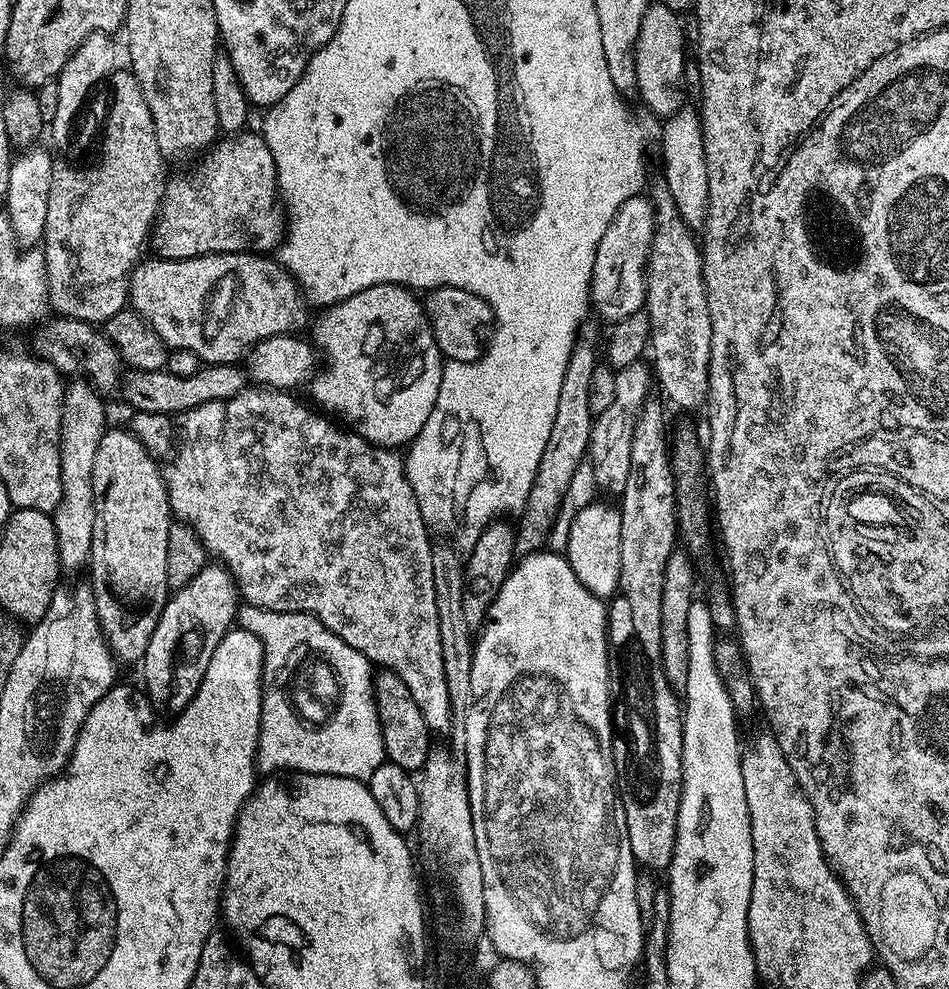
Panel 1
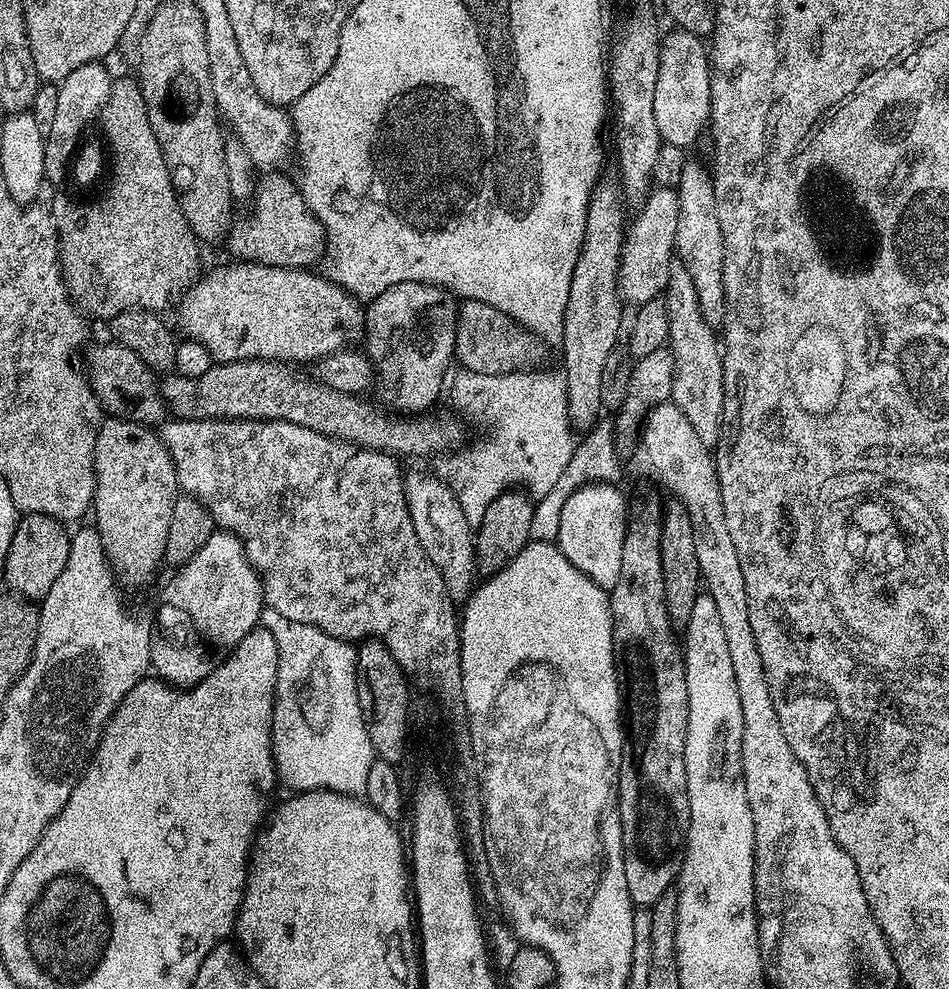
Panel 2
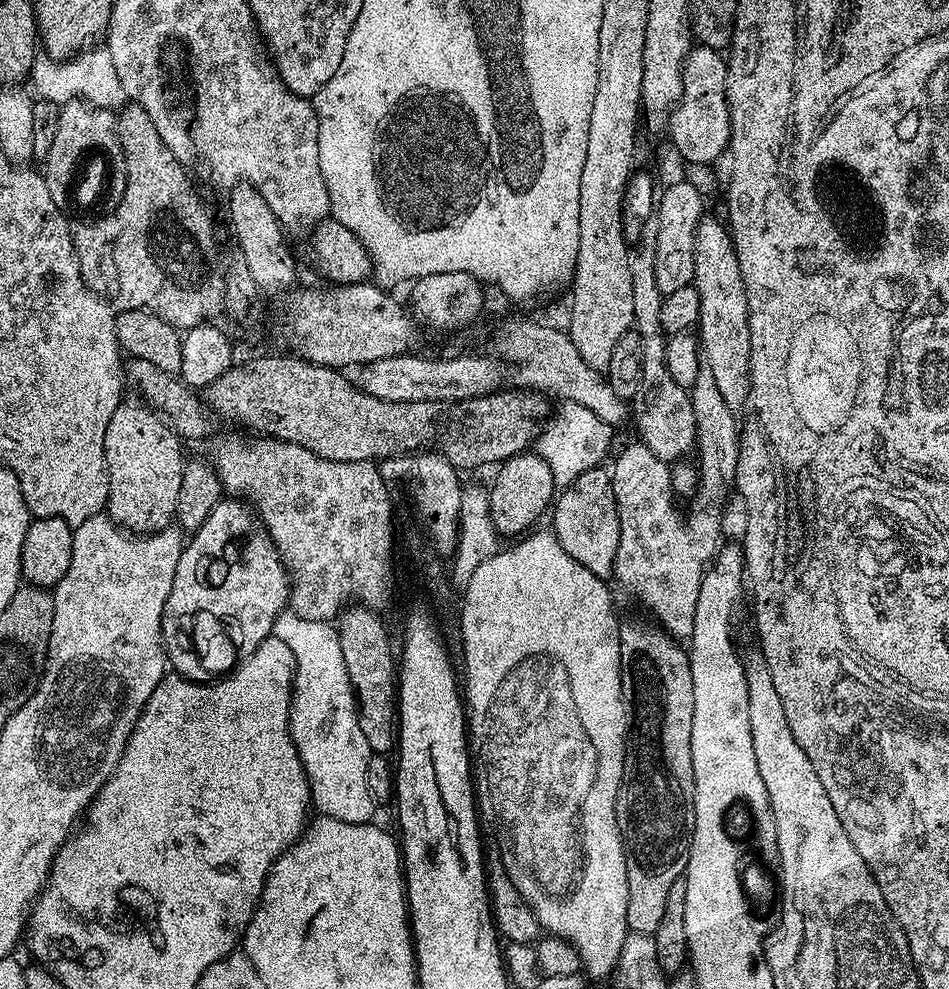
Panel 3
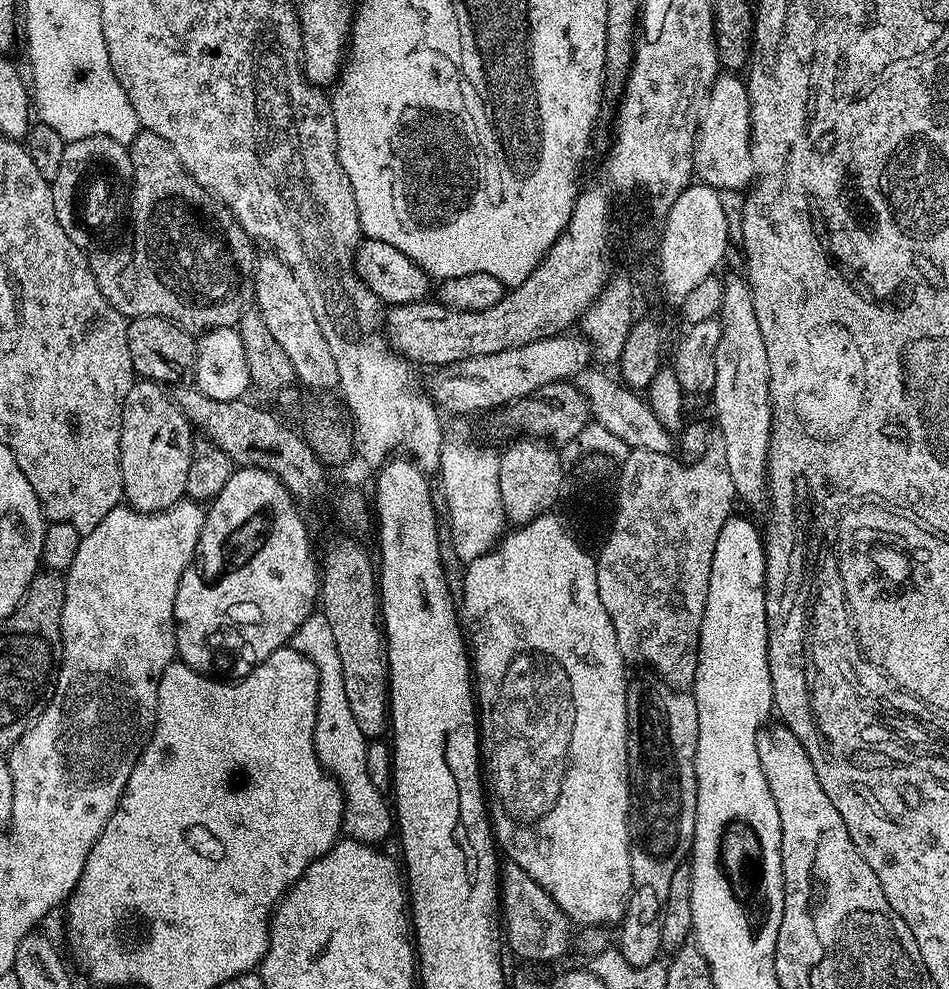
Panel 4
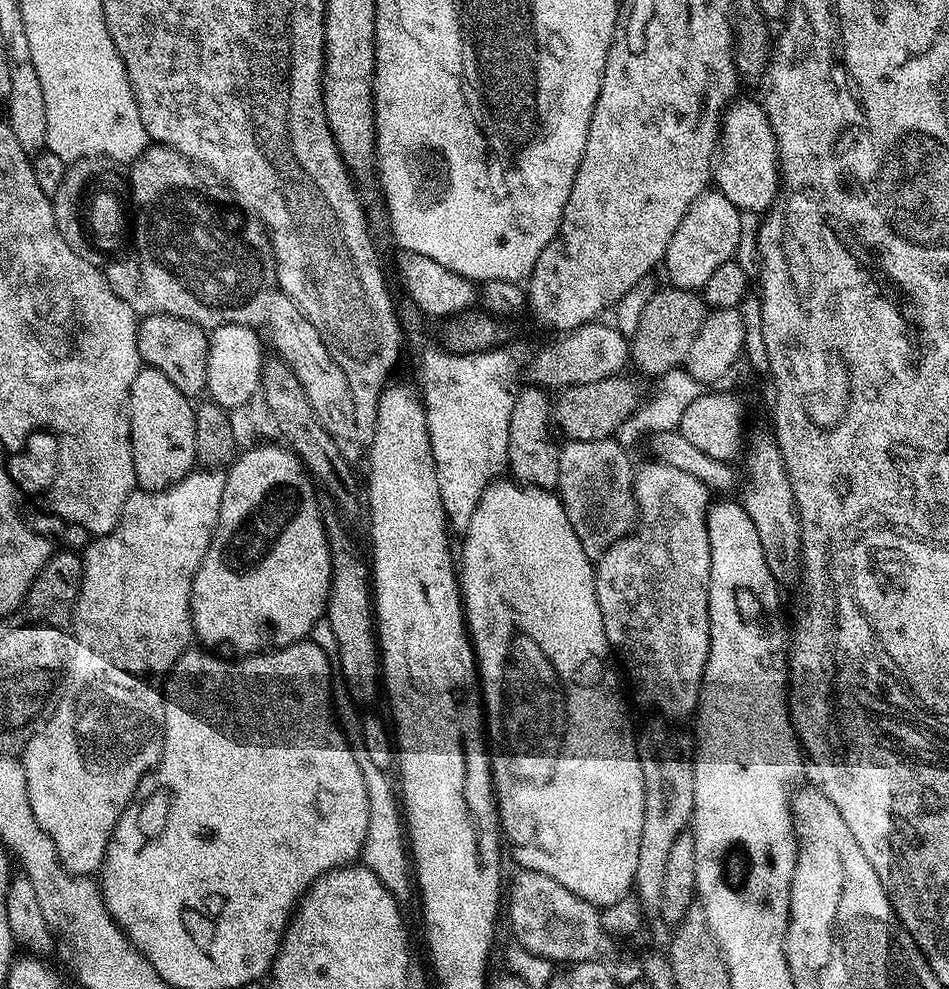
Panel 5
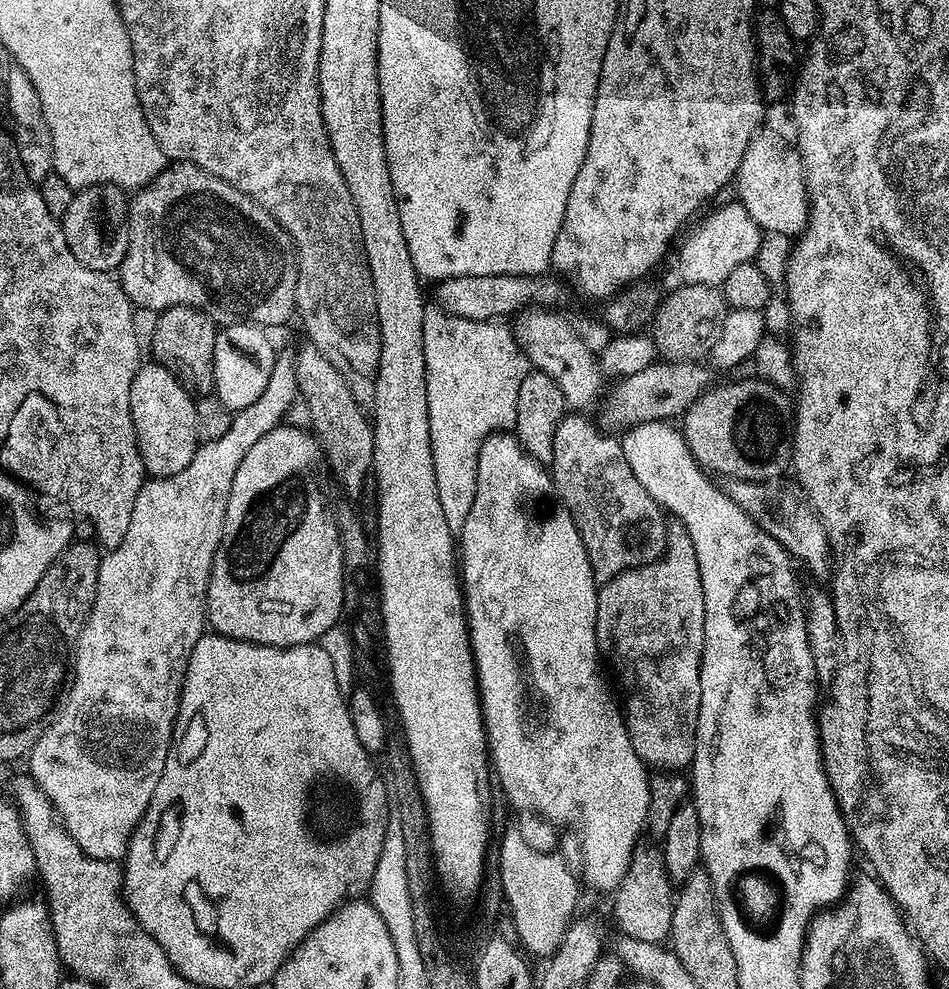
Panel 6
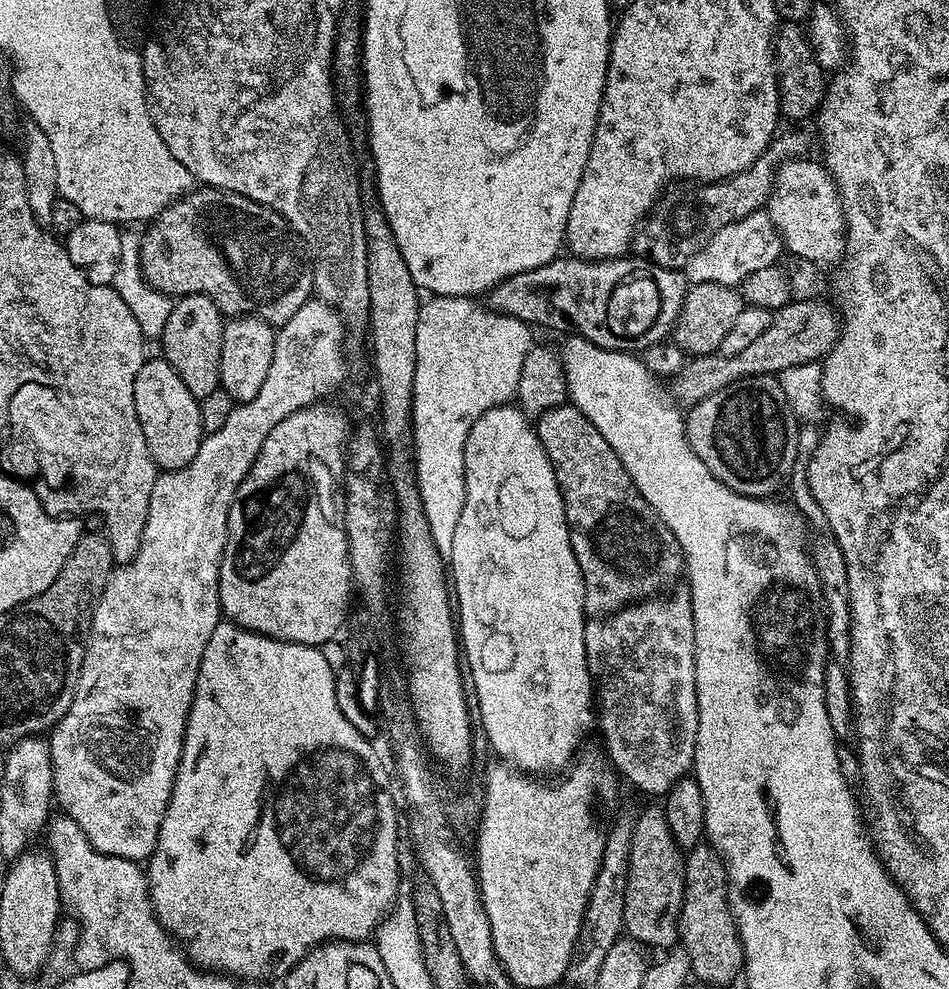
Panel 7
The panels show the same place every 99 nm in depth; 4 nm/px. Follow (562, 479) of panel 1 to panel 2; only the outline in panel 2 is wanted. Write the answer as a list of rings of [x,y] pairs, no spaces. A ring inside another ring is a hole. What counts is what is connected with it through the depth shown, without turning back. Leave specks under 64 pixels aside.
[[[601,179],[597,183],[595,192],[592,193],[592,200],[588,203],[588,218],[586,220],[586,234],[582,242],[582,250],[578,258],[578,266],[574,268],[574,278],[570,284],[570,298],[566,304],[566,314],[564,315],[564,334],[562,337],[562,349],[564,348],[564,369],[562,375],[564,377],[564,385],[568,388],[568,410],[574,421],[575,427],[581,430],[589,430],[595,427],[597,421],[601,419],[602,405],[600,402],[600,395],[602,394],[602,370],[606,367],[606,357],[610,354],[610,350],[618,347],[619,338],[622,336],[622,328],[620,332],[620,323],[624,320],[625,309],[622,307],[620,299],[620,283],[618,282],[618,274],[620,273],[620,255],[622,254],[622,246],[624,245],[624,233],[626,231],[626,216],[624,220],[624,212],[626,213],[626,201],[622,195],[622,189],[615,179],[607,180]]]

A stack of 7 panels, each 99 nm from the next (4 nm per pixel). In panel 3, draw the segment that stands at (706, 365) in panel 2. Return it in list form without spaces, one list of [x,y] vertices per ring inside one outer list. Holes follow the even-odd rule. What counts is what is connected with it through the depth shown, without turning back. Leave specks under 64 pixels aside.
[[[701,367],[700,372],[696,376],[696,381],[692,383],[690,393],[694,408],[694,418],[697,420],[697,430],[699,432],[698,453],[700,452],[700,460],[698,459],[698,467],[700,470],[700,485],[696,488],[696,494],[690,501],[690,507],[692,507],[692,509],[689,510],[688,517],[686,517],[685,520],[683,514],[676,509],[677,501],[672,494],[672,471],[669,463],[659,459],[645,444],[635,442],[635,444],[628,445],[619,454],[612,466],[610,465],[614,498],[617,500],[617,514],[620,519],[621,530],[621,536],[618,538],[617,558],[613,564],[614,579],[616,578],[617,582],[620,583],[620,588],[626,595],[637,596],[637,598],[640,599],[641,606],[653,616],[649,617],[651,617],[659,627],[663,628],[669,636],[680,642],[687,641],[694,634],[694,610],[698,606],[698,590],[702,586],[702,578],[704,577],[706,569],[713,563],[714,557],[722,544],[722,539],[720,540],[720,523],[724,520],[724,503],[728,500],[728,491],[731,493],[736,483],[741,433],[741,429],[738,427],[738,420],[736,424],[736,419],[738,419],[737,413],[732,412],[730,406],[726,406],[726,401],[722,399],[722,394],[718,394],[718,386],[714,384],[714,378],[710,374],[708,367]]]

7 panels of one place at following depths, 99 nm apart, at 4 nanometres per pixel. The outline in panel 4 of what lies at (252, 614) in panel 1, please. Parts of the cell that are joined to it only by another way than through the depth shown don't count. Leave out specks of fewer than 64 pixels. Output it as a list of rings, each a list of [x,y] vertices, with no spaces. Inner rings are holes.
[[[313,611],[298,626],[292,635],[290,647],[310,658],[318,670],[318,702],[312,737],[321,766],[328,769],[344,792],[343,831],[351,839],[363,844],[383,845],[383,840],[391,832],[393,835],[394,812],[374,782],[370,782],[370,774],[366,774],[366,750],[370,740],[362,734],[362,730],[358,730],[358,722],[354,722],[354,714],[350,714],[350,702],[346,702],[346,686],[342,686],[340,675],[334,674],[334,634],[330,631],[330,622],[326,622],[323,611]]]

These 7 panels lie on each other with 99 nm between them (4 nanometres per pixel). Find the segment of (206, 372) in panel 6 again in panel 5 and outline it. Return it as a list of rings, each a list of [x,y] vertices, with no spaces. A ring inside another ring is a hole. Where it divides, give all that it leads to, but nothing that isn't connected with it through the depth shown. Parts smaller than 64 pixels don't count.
[[[154,312],[139,321],[136,333],[141,365],[162,370],[162,374],[166,374],[166,378],[170,378],[170,382],[174,382],[174,386],[178,386],[184,396],[200,398],[205,395],[208,386],[208,332],[205,329],[194,322],[186,322],[186,318],[174,318],[170,314]]]

